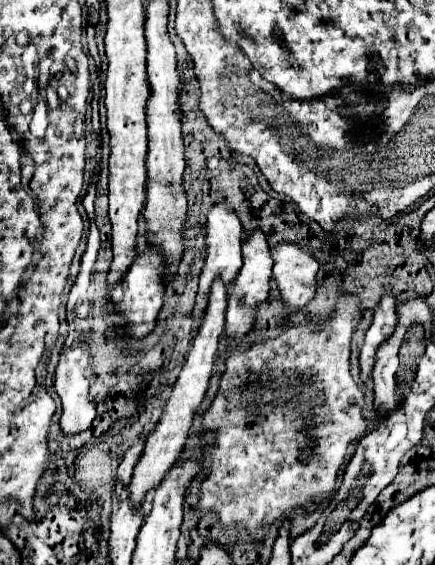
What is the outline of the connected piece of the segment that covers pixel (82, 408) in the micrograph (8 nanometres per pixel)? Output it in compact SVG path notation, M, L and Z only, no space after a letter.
M84 344L64 348L60 352L60 362L56 366L54 390L62 400L62 434L80 434L88 430L92 420L96 418L96 406L90 404L86 398L90 380L84 376L84 368L88 364L84 348Z

